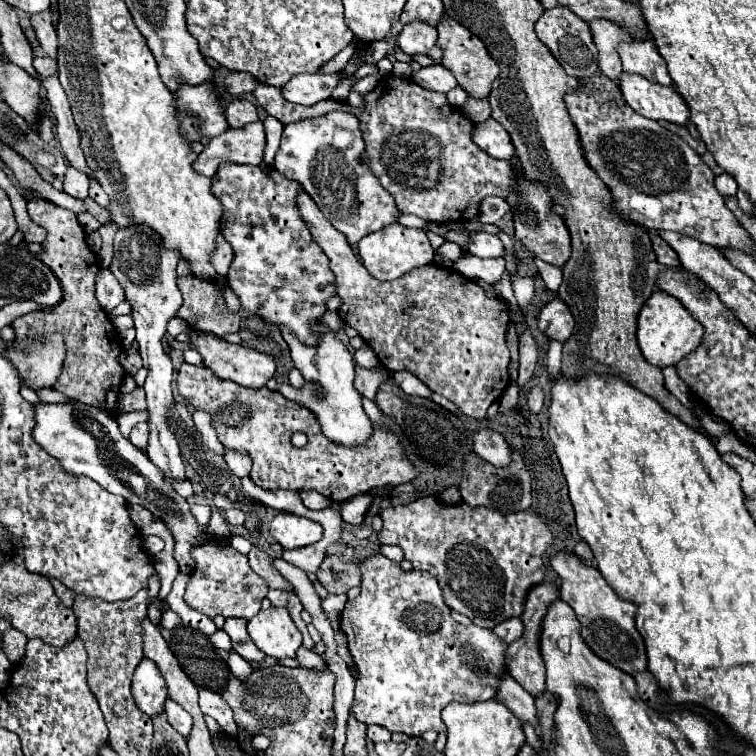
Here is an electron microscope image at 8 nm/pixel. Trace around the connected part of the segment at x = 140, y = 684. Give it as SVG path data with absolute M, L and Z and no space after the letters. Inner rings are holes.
M141 661L139 669L135 669L133 677L133 699L139 711L147 713L149 717L155 717L163 713L163 701L167 697L167 687L163 685L163 677L155 665L149 661Z

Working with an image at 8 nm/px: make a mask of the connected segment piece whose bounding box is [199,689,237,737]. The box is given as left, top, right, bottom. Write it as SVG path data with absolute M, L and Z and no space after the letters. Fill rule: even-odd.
M199 689L199 707L205 715L211 715L229 737L237 735L237 725L235 725L235 719L233 719L233 711L223 701L223 697L219 693Z

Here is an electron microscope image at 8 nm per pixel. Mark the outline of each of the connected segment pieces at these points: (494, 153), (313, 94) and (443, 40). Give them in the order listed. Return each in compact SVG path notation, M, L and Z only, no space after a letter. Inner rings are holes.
M489 117L483 123L475 123L471 139L477 147L481 147L485 153L489 153L495 159L509 161L515 155L515 147L511 145L507 131L493 117Z
M343 71L333 75L295 75L281 87L281 93L291 103L315 105L319 101L329 99L341 77Z
M445 15L441 17L441 21L437 25L437 31L439 31L437 45L443 49L443 61L441 61L441 65L447 67L455 75L459 87L463 87L469 97L475 97L475 99L489 97L491 85L493 85L495 77L499 75L499 67L489 57L483 41L479 41L479 37L475 37L469 29L465 29L463 25L459 25L453 17L445 17Z

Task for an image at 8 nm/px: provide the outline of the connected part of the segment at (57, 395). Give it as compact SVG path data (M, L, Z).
M39 389L36 394L44 403L73 403L74 399L66 397L61 392L54 389Z

